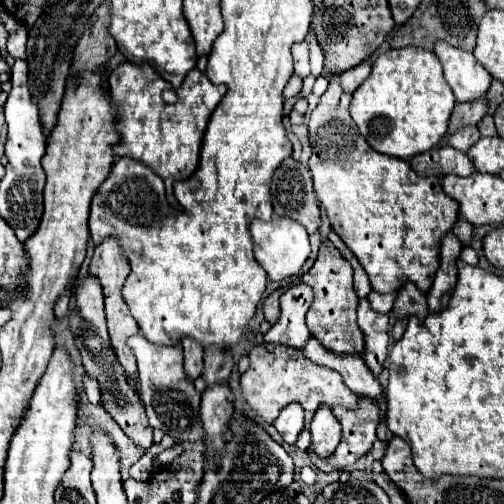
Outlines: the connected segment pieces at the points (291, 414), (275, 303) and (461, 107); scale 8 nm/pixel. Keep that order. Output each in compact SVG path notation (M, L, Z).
M300 405L284 407L278 415L278 419L274 421L274 427L288 445L294 445L304 427L304 409Z
M282 287L282 289L278 289L278 291L274 291L274 293L270 293L270 295L266 297L266 301L264 301L264 317L266 317L266 321L274 323L274 321L280 317L280 295L282 295L286 289L288 289L288 287Z
M480 97L480 101L466 101L466 103L456 103L452 117L450 117L450 129L448 135L458 131L464 125L476 125L484 115L488 113L488 101L486 97Z

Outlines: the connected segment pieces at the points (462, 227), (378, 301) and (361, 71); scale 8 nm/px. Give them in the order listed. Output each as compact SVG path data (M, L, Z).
M460 217L460 219L456 221L456 225L454 225L454 229L452 229L452 231L454 231L454 235L462 241L462 245L468 245L468 243L470 243L472 225L470 225L466 219L462 219L462 217Z
M372 291L372 293L368 295L368 301L370 301L372 309L376 309L378 313L390 313L390 309L392 309L392 305L394 305L394 299L396 299L396 293L386 293L386 295L382 295L382 293Z
M364 61L358 67L354 67L350 71L344 71L340 75L340 85L344 85L346 93L354 93L368 75L370 75L370 61Z

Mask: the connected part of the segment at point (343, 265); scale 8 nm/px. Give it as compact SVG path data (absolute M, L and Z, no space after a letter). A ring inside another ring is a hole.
M324 241L320 245L316 263L312 265L312 269L308 273L304 273L300 277L300 283L310 285L314 291L314 301L310 305L310 311L306 313L306 323L308 323L310 335L316 341L320 341L320 345L324 349L328 349L336 355L364 357L364 337L356 325L358 295L352 285L352 267L330 241Z

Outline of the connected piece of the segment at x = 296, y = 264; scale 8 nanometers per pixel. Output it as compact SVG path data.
M274 217L270 221L254 219L250 223L250 231L254 239L254 257L264 267L264 271L272 281L282 281L298 275L298 271L302 269L302 265L310 255L310 243L308 243L308 233L304 225L288 217Z

